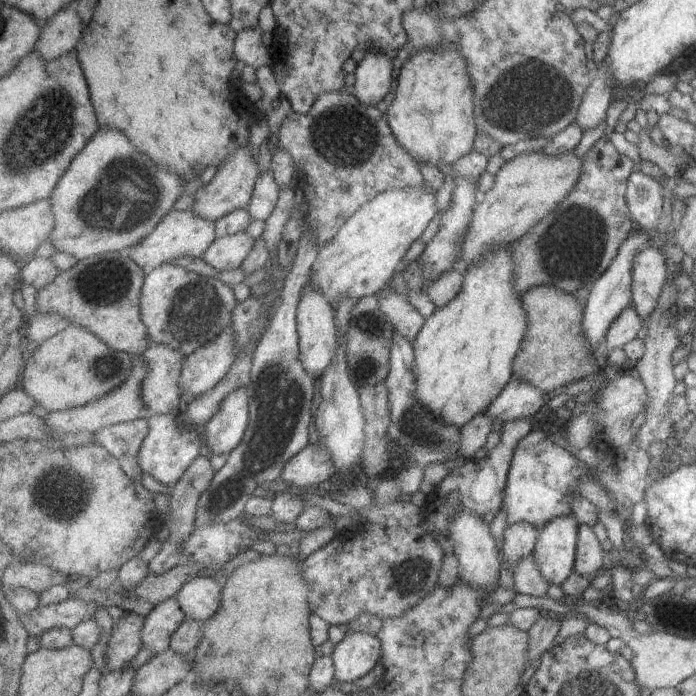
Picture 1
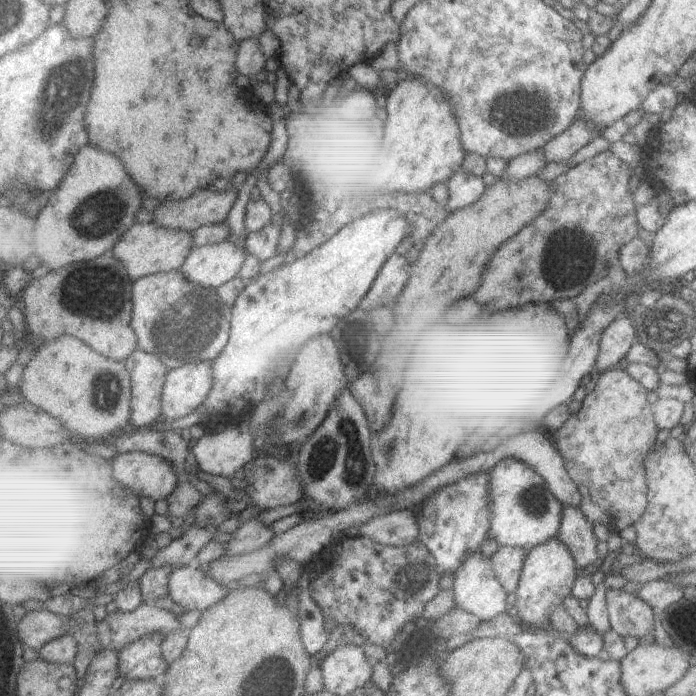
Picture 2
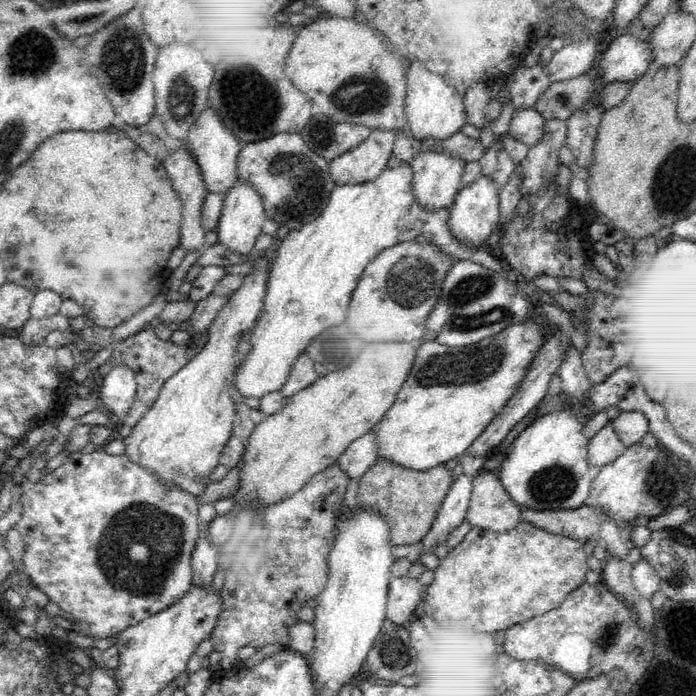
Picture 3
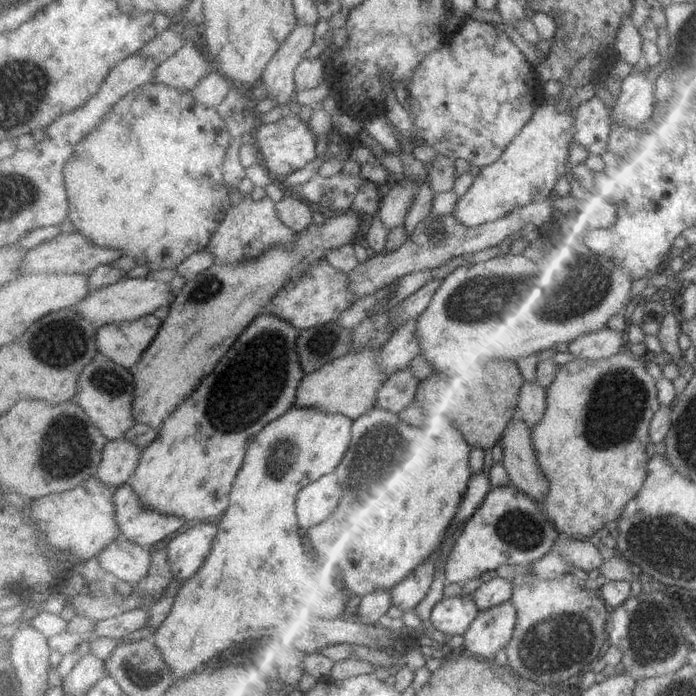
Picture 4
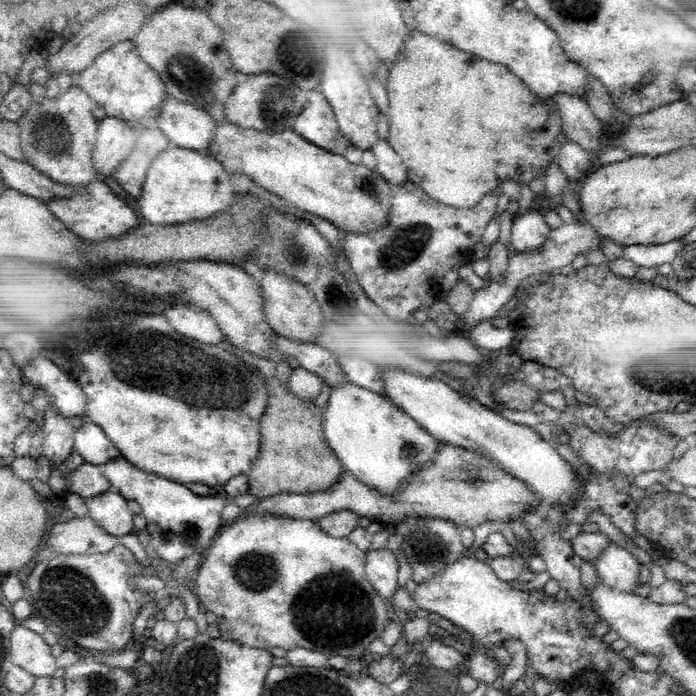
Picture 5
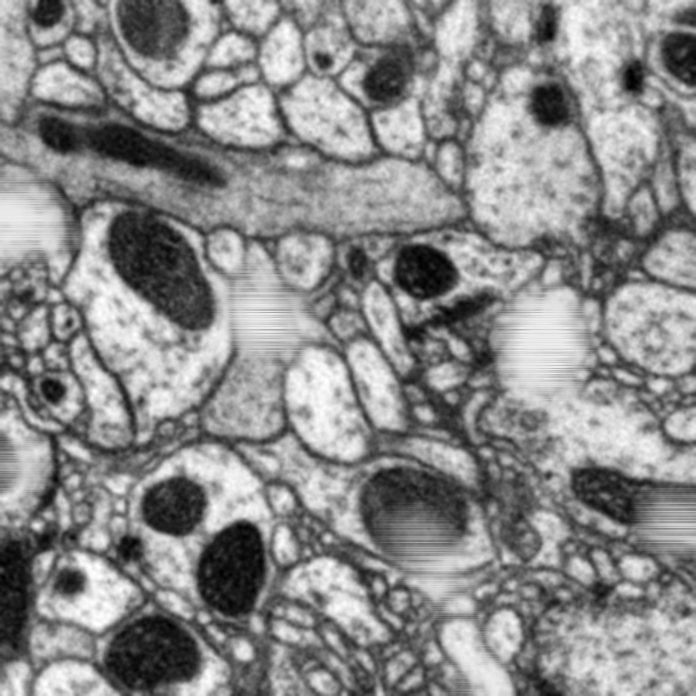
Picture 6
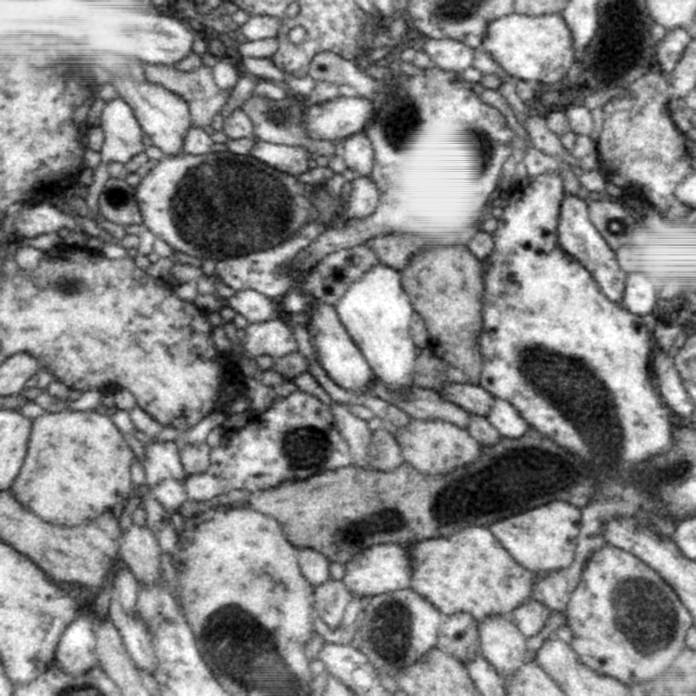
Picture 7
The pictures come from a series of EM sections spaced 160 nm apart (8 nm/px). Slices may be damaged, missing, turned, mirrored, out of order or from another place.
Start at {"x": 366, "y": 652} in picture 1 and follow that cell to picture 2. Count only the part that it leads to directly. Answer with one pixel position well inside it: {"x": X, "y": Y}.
{"x": 347, "y": 669}

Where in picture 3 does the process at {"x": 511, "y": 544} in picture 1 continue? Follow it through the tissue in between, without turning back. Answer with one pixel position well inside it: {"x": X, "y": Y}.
{"x": 606, "y": 448}

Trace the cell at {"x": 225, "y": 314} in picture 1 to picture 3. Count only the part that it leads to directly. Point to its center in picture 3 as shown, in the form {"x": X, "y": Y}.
{"x": 292, "y": 180}

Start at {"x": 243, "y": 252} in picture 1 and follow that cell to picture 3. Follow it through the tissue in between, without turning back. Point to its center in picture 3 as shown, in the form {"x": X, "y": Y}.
{"x": 241, "y": 224}

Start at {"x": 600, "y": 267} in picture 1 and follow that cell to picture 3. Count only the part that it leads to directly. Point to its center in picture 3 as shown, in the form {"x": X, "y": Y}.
{"x": 281, "y": 564}

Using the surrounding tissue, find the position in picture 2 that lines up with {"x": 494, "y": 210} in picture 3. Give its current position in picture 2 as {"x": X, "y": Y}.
{"x": 245, "y": 521}

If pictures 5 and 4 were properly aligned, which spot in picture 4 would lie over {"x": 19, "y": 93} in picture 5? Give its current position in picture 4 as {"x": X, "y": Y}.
{"x": 37, "y": 635}

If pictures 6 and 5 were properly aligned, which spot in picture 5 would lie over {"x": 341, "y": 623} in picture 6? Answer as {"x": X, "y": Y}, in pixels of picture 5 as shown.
{"x": 452, "y": 603}

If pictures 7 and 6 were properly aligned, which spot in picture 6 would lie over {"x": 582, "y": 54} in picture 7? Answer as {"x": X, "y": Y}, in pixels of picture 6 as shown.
{"x": 38, "y": 560}

